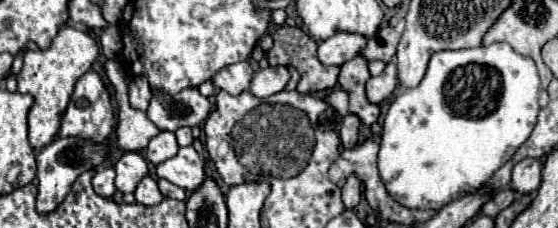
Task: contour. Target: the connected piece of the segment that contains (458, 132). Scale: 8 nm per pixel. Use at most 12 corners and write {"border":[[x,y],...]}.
{"border":[[441,50],[395,96],[379,174],[407,208],[481,188],[529,138],[535,62]]}

